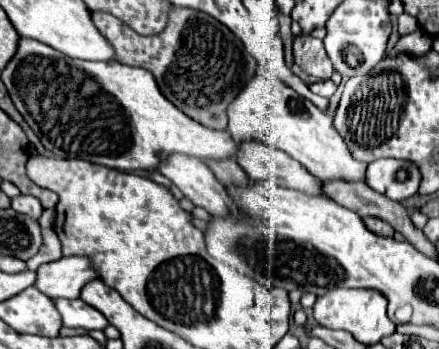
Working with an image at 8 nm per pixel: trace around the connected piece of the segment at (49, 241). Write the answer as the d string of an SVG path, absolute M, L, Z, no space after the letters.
M42 228L42 234L44 234L44 244L42 248L38 250L38 254L34 258L30 258L26 264L30 270L36 270L40 264L44 262L50 262L50 260L58 260L62 256L60 252L60 242L58 242L58 236L54 232L54 228Z

